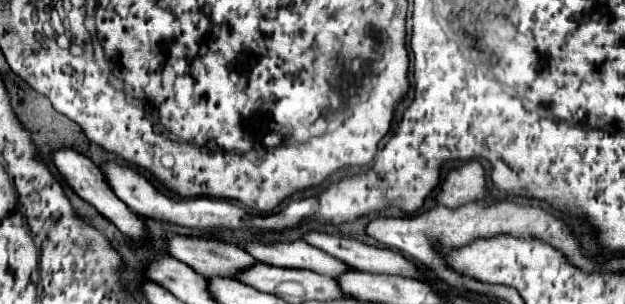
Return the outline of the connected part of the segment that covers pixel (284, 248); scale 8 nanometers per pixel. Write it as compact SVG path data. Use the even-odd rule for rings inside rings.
M250 241L244 245L244 249L256 257L262 263L276 265L276 267L290 267L290 269L310 269L314 273L322 275L342 275L342 271L350 269L340 259L324 253L322 249L316 249L308 245L306 241L294 241L294 243L264 243L264 241Z

